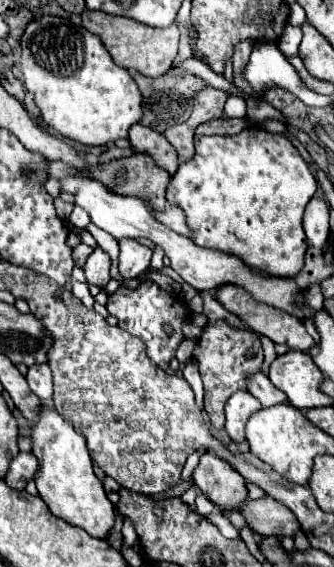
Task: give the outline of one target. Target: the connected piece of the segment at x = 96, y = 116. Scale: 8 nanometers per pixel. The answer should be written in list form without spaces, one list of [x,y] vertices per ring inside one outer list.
[[[40,16],[28,24],[22,36],[20,72],[24,88],[34,92],[42,120],[62,136],[82,146],[106,146],[118,138],[128,138],[128,128],[142,118],[142,94],[134,78],[126,68],[120,68],[112,62],[108,50],[104,50],[104,44],[94,34],[72,24],[68,18]]]

